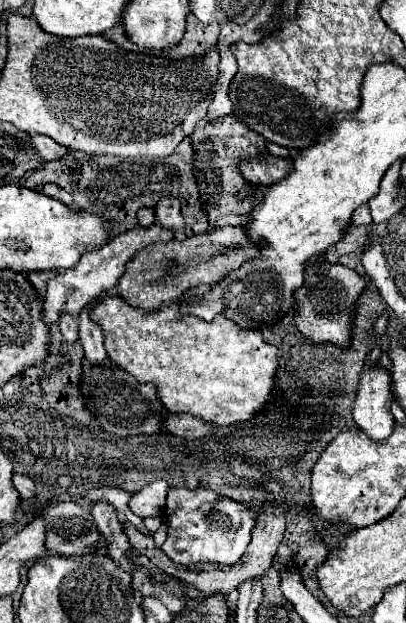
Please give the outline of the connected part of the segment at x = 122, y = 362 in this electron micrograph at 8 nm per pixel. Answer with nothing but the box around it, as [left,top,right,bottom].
[88,292,278,426]

